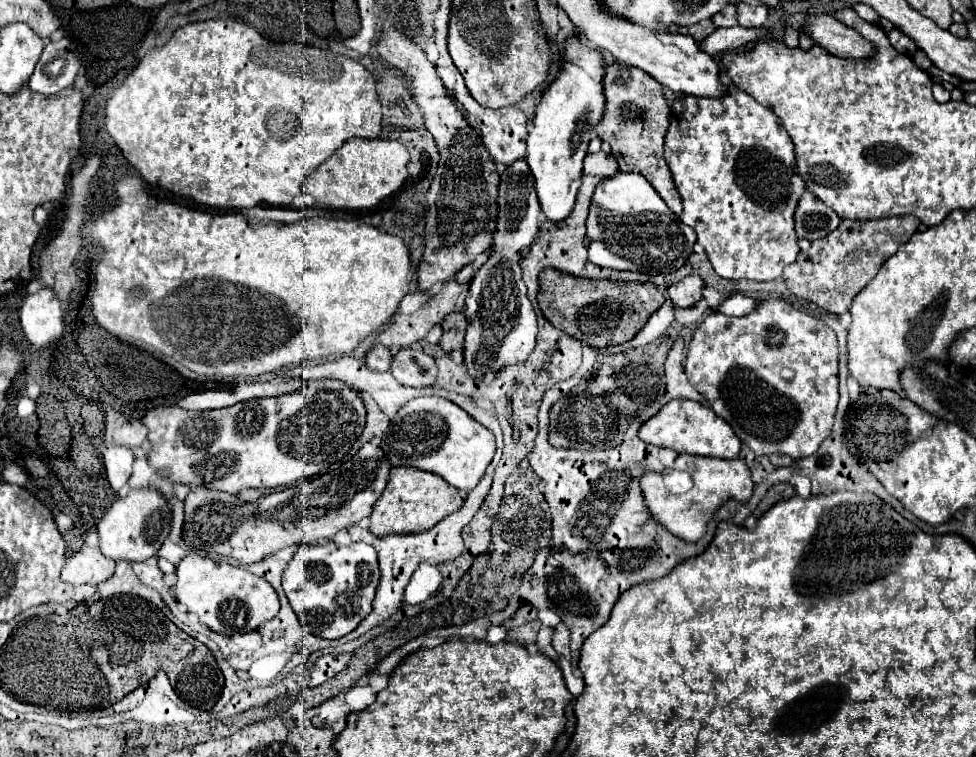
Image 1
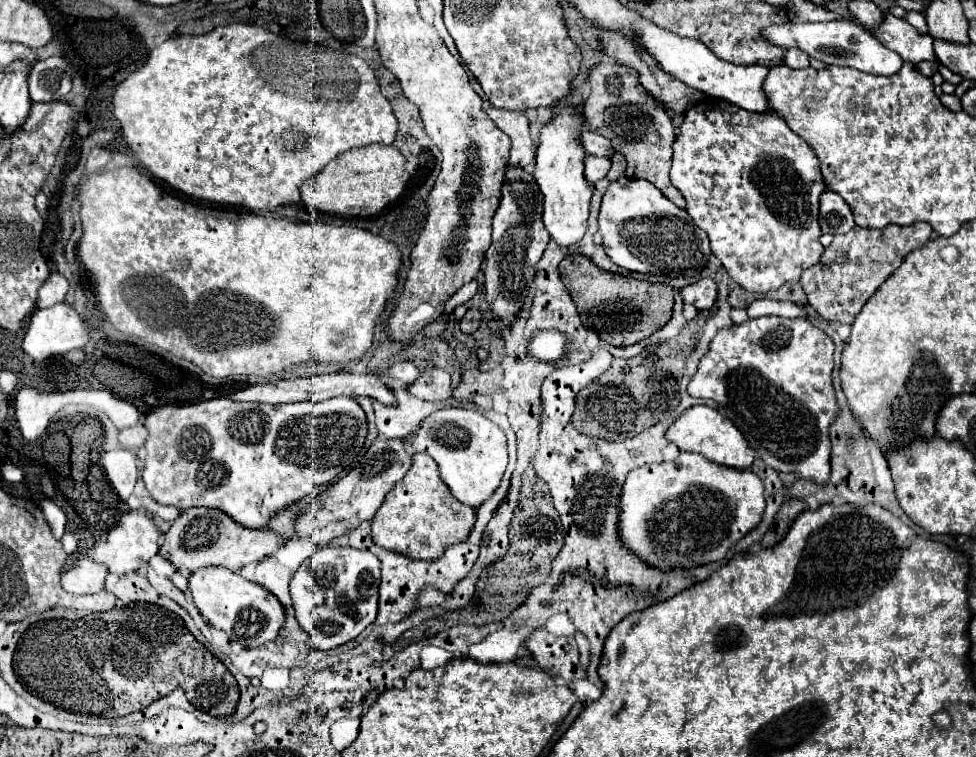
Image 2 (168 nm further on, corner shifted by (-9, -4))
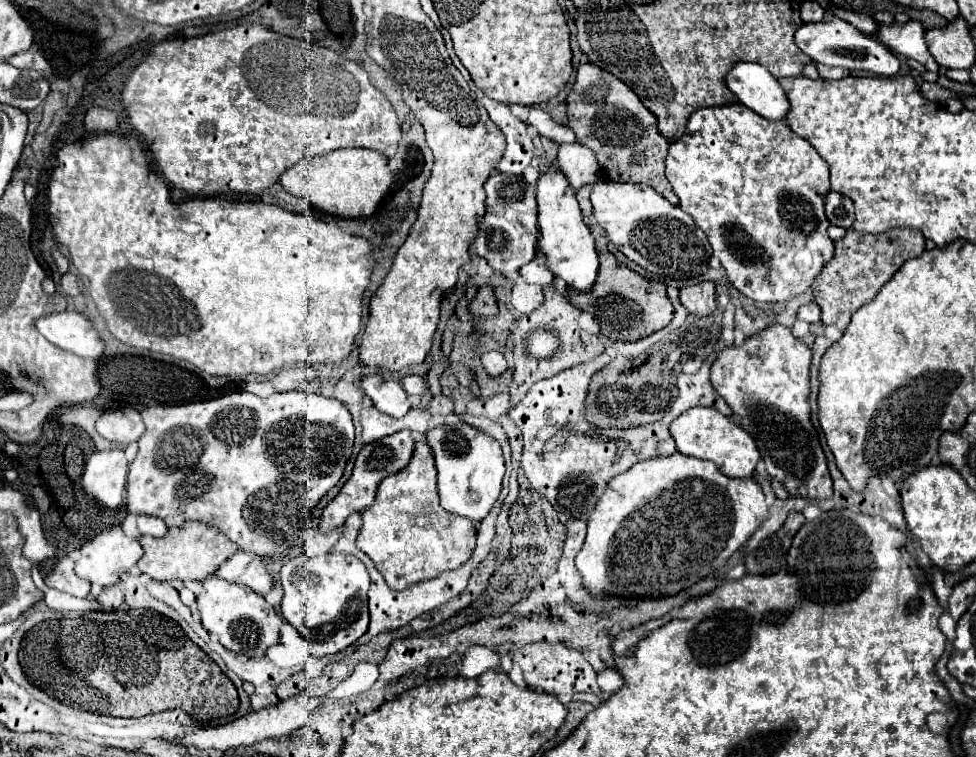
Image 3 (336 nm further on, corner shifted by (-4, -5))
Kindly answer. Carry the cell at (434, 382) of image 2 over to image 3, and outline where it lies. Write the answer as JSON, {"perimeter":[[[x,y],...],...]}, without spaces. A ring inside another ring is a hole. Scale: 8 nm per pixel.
{"perimeter":[[[434,395],[430,399],[430,403],[426,405],[426,409],[432,413],[432,415],[448,415],[454,411],[454,405],[452,405],[452,399],[446,397],[446,395]]]}

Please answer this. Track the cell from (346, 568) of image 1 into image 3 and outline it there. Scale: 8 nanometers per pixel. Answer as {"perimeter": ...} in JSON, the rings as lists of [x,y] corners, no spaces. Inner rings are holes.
{"perimeter":[[[326,553],[312,557],[304,565],[296,567],[296,563],[288,561],[282,571],[280,571],[282,587],[284,587],[284,599],[282,599],[282,617],[298,629],[298,633],[312,643],[320,643],[320,651],[312,651],[314,657],[324,657],[336,651],[346,649],[350,643],[354,643],[358,637],[362,637],[368,629],[368,587],[370,587],[370,577],[360,559],[354,555],[346,553]]]}

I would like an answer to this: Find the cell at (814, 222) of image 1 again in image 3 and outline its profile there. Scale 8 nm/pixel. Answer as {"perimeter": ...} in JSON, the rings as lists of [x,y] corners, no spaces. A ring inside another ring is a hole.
{"perimeter":[[[830,191],[826,195],[824,203],[826,203],[826,217],[832,225],[844,227],[844,229],[852,227],[852,223],[854,223],[854,205],[848,197]]]}

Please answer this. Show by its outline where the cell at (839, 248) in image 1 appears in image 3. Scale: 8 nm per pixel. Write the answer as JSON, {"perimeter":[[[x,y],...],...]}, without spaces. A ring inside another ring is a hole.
{"perimeter":[[[848,229],[840,241],[834,241],[834,257],[822,267],[814,279],[814,299],[822,311],[824,325],[846,329],[856,309],[870,303],[878,289],[898,271],[898,267],[924,251],[924,237],[918,229],[892,229],[880,235],[858,233]]]}

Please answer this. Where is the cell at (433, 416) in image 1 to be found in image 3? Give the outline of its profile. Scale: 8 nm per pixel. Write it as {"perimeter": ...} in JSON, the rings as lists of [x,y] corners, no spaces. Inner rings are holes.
{"perimeter":[[[468,423],[440,425],[430,429],[426,433],[426,441],[436,459],[440,505],[454,515],[462,515],[474,523],[480,523],[492,509],[502,489],[504,457],[500,443],[482,429]]]}

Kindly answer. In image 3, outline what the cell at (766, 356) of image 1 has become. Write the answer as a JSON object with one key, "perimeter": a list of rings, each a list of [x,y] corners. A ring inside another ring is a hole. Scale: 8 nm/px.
{"perimeter":[[[772,323],[756,335],[746,337],[742,345],[730,345],[722,349],[710,367],[710,385],[730,405],[732,415],[740,417],[740,427],[754,437],[756,447],[766,463],[766,471],[772,479],[780,481],[792,497],[830,499],[832,479],[826,467],[826,455],[818,441],[818,431],[810,419],[810,363],[812,349],[794,337],[788,327]]]}

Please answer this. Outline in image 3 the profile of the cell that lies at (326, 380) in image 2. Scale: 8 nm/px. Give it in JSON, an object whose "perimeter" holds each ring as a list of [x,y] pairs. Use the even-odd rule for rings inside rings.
{"perimeter":[[[382,373],[364,375],[358,379],[358,389],[374,403],[374,407],[392,417],[404,417],[412,403],[406,399],[398,381],[384,377]]]}

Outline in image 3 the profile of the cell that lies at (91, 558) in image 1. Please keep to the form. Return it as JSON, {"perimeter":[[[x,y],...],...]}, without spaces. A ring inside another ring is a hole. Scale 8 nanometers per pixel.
{"perimeter":[[[62,557],[54,571],[46,577],[46,585],[64,593],[70,593],[74,597],[88,597],[90,583],[74,573],[74,561],[68,557]]]}

